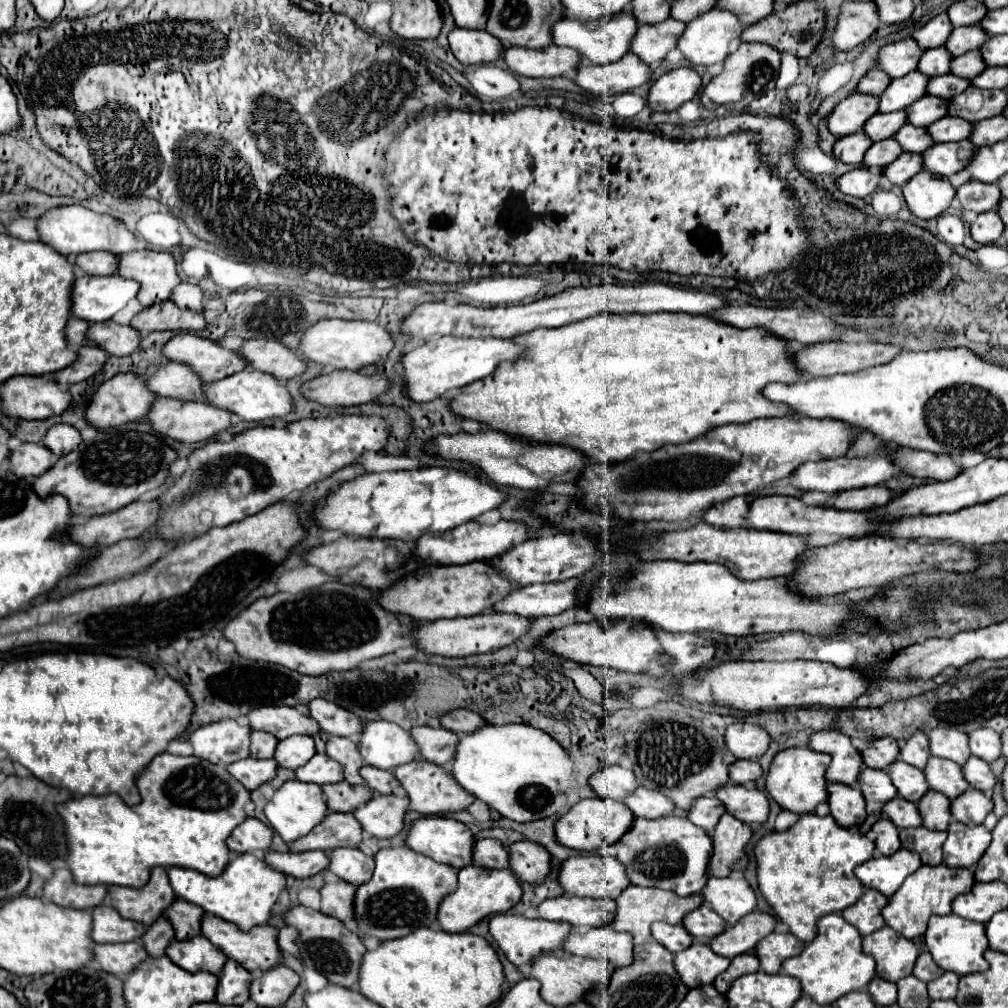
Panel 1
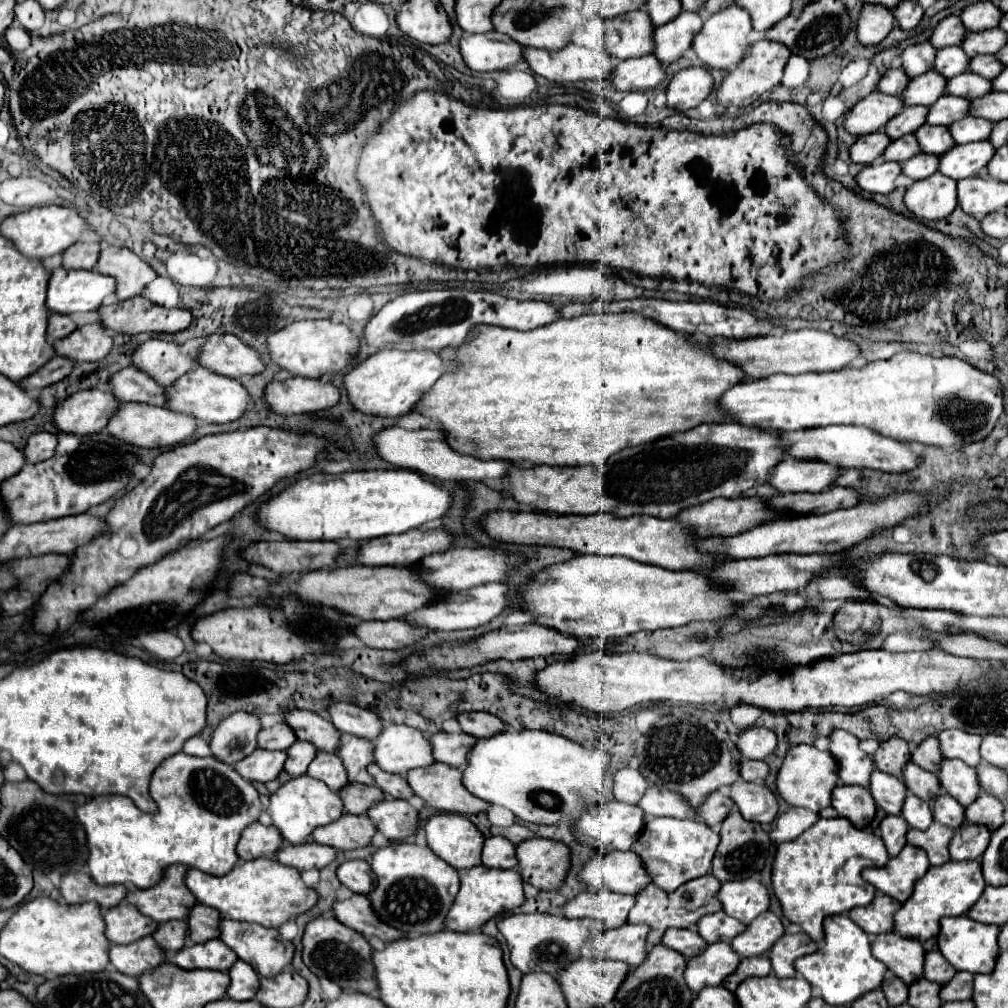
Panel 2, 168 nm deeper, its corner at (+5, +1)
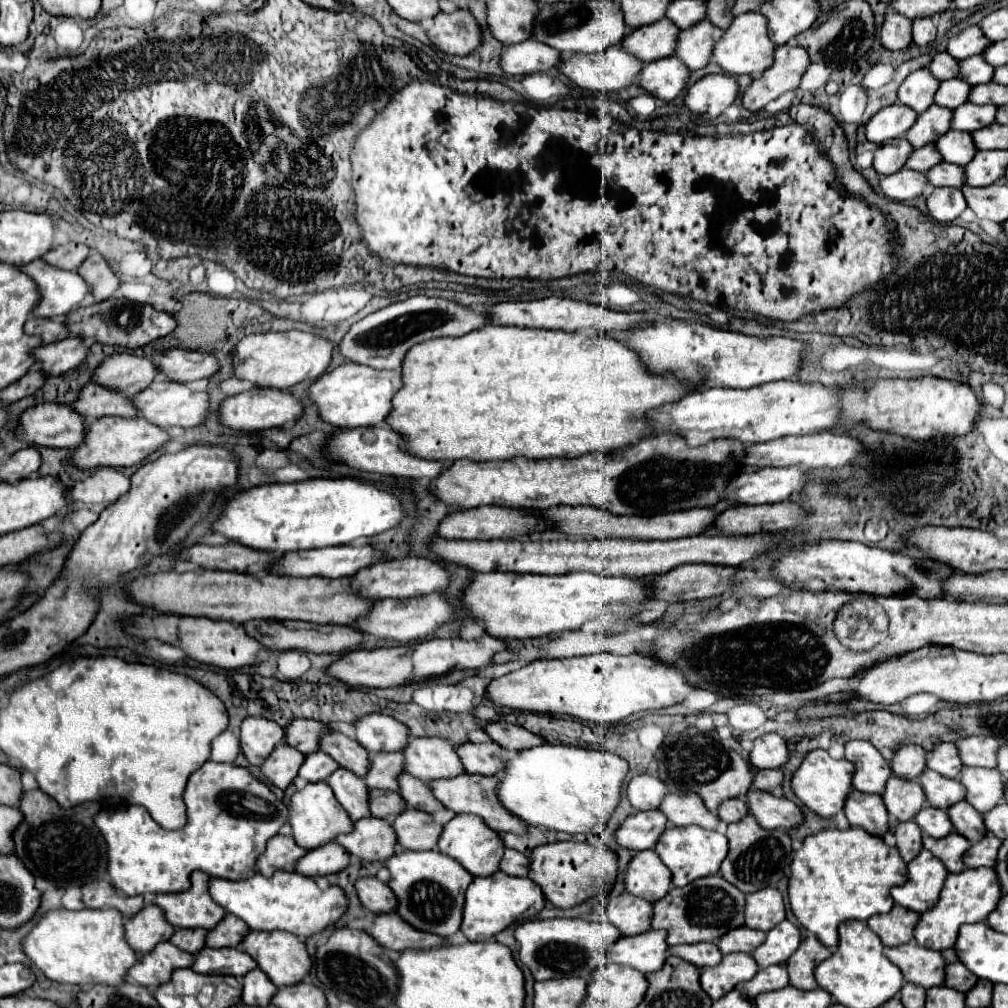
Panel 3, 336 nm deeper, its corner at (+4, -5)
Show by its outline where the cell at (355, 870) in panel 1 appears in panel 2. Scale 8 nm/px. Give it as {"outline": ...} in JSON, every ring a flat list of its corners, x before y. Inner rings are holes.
{"outline":[[347,860,337,868,337,878,343,886,357,894,369,894,373,886,373,872,365,860]]}

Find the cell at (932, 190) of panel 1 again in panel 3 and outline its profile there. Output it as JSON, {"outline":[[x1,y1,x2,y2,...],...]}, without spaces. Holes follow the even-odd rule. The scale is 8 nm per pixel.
{"outline":[[934,188,928,196,928,210,936,222,952,222,964,208,966,200,958,188]]}

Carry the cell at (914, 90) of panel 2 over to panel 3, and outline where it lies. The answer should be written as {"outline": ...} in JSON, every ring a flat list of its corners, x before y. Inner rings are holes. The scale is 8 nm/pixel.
{"outline":[[962,78,946,80,940,84,940,88,936,92,936,104,954,110,956,106,962,106,968,100,970,90,972,90,972,86,968,82,964,82]]}

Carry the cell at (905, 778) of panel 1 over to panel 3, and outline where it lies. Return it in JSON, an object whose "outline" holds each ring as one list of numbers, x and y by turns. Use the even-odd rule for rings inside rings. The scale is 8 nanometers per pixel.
{"outline":[[924,770,924,774,918,778,918,782,924,786,930,806,948,810,952,804,964,800,964,786,960,786,958,780,940,776,938,772]]}

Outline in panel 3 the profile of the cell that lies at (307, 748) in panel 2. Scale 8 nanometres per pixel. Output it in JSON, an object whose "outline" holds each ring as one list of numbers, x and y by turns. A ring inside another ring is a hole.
{"outline":[[318,750,318,752,306,756,298,776,304,782,320,782,320,780,326,780,328,774,332,774,336,768,340,768,338,762,332,756,328,756,326,752]]}

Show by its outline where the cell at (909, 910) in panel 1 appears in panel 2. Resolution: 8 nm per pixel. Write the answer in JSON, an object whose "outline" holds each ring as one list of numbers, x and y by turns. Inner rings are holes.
{"outline":[[963,860,963,862,947,862,941,866,931,866,923,880,915,884,915,894,907,898,907,902,901,904,899,912,895,912,895,932,913,938,919,942,925,942,927,938,937,936,939,932,939,920,945,916,961,916,965,914,983,894,985,880,981,874,981,864,977,860]]}

